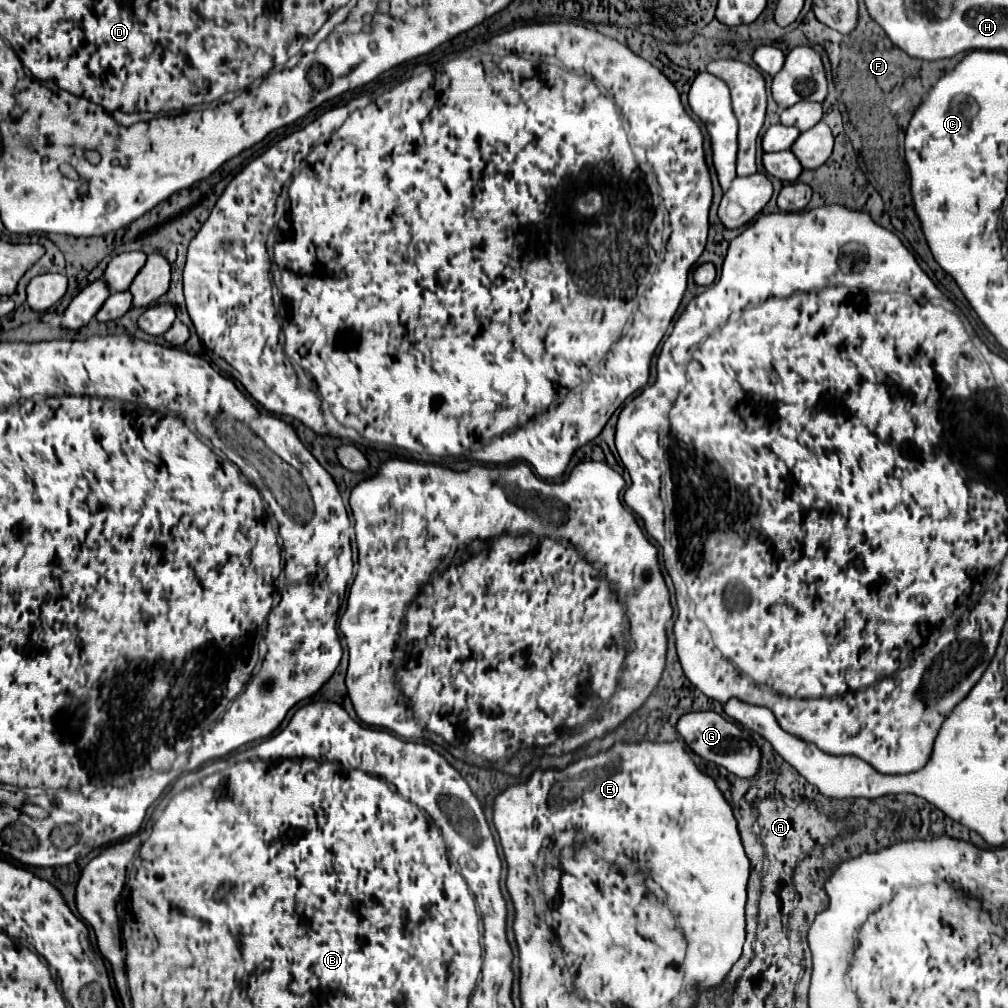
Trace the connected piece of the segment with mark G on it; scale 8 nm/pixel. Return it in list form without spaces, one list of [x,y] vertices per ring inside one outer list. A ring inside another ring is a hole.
[[[714,711],[688,713],[688,715],[680,717],[680,721],[676,725],[676,731],[684,739],[684,743],[690,747],[690,751],[694,751],[704,761],[716,763],[716,765],[728,769],[730,773],[734,773],[738,777],[756,775],[758,765],[760,765],[760,749],[758,749],[758,745],[754,743],[750,731],[746,731],[740,725],[728,721],[726,717],[722,717],[722,715],[714,713]]]

